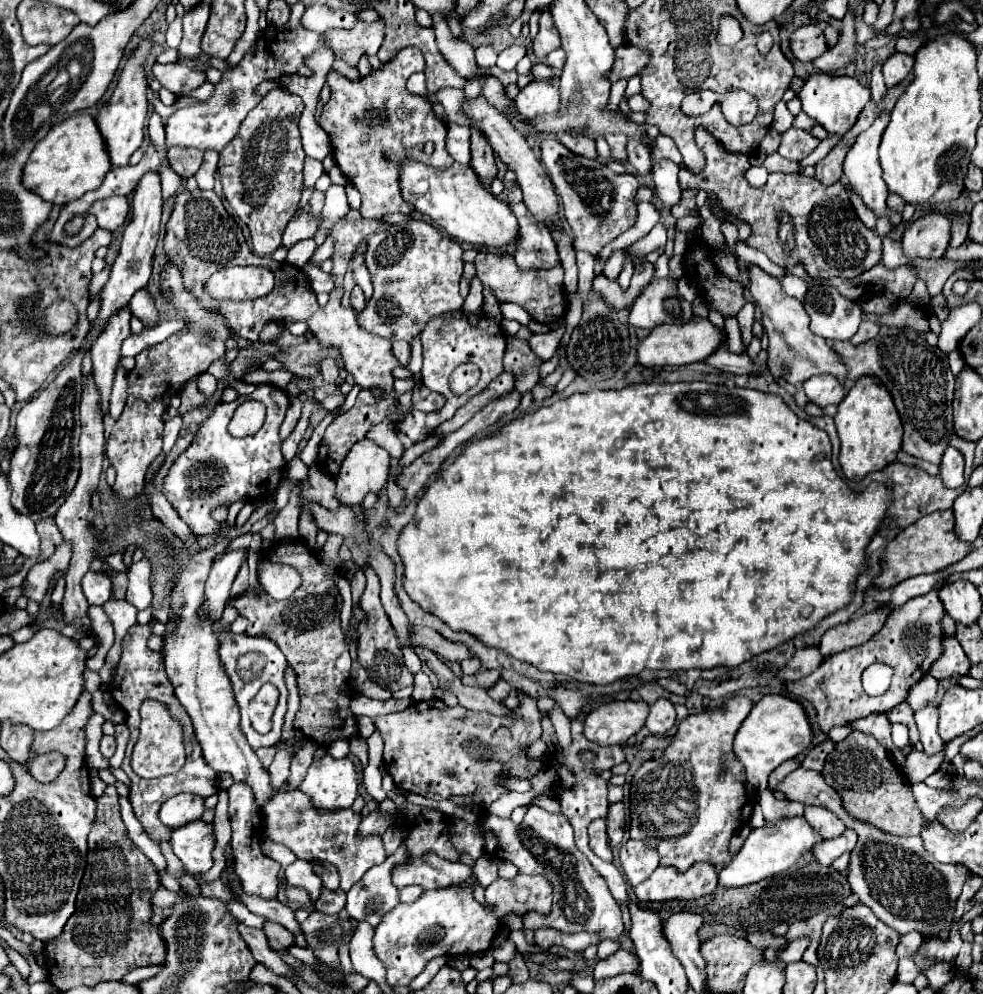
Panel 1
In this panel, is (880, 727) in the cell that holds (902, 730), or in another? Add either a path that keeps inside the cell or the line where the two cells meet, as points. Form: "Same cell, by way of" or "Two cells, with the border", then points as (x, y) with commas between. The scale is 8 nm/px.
Two cells, with the border (893, 724), (891, 728), (892, 741), (894, 742), (894, 745), (896, 745), (897, 748), (903, 750)

